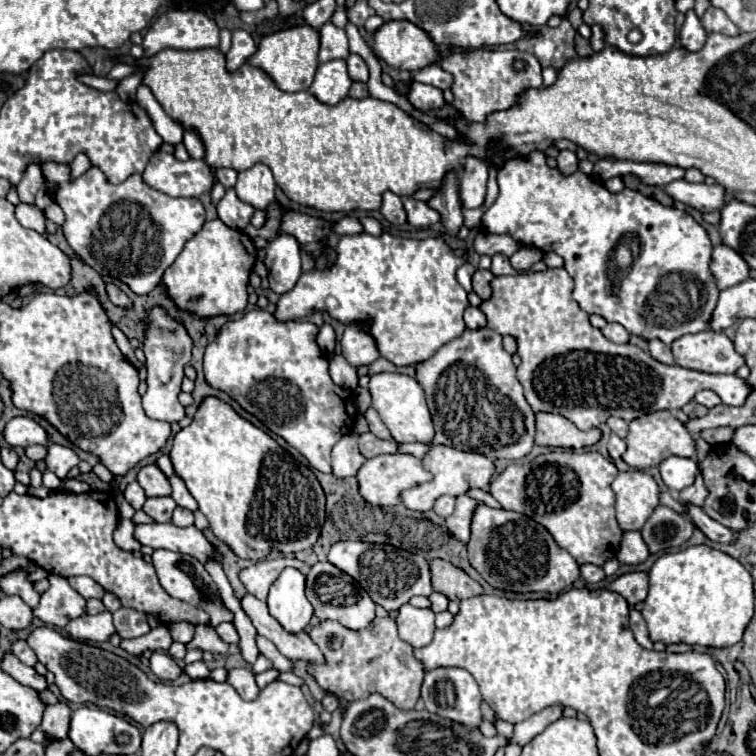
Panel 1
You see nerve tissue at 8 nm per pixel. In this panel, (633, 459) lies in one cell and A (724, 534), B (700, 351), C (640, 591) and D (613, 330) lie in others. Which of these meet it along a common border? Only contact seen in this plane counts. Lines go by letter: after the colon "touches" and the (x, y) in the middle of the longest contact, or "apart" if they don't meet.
A: apart
B: apart
C: apart
D: apart

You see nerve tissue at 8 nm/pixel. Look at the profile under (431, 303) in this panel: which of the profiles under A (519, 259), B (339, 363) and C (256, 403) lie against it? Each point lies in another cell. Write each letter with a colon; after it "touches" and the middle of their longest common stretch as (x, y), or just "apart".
A: apart
B: apart
C: touches (287, 320)

